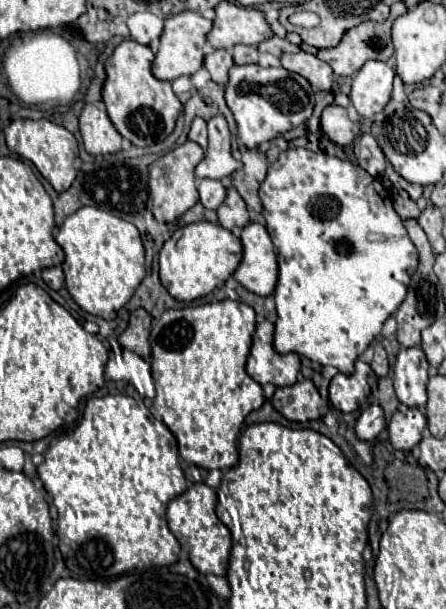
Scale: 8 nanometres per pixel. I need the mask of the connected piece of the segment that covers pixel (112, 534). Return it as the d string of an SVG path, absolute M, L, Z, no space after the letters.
M124 394L88 398L82 422L76 428L72 428L68 434L58 436L56 440L52 440L52 444L44 452L44 462L38 466L38 476L44 482L44 488L46 488L48 496L52 498L52 502L54 502L54 506L58 510L58 530L56 530L58 548L60 548L60 552L64 556L64 562L66 562L68 570L72 570L76 576L90 578L90 580L112 580L112 578L120 576L122 572L128 572L128 570L134 570L134 568L170 566L170 564L174 564L178 560L180 544L174 538L174 534L168 530L168 524L166 524L166 506L168 506L168 502L172 498L180 496L186 490L186 478L184 478L182 468L178 464L178 444L176 444L174 434L168 430L168 426L164 426L162 420L154 418L146 406L138 406L134 398L124 396Z

